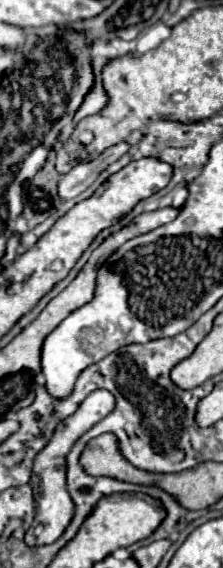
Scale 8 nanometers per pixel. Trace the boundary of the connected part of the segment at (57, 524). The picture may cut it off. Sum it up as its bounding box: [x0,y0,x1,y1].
[24,390,114,546]

